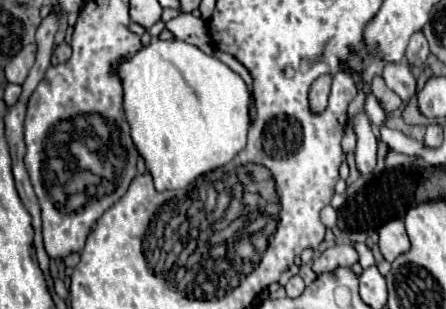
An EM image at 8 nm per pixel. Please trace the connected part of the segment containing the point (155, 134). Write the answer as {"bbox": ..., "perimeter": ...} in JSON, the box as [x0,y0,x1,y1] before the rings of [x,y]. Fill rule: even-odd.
{"bbox":[112,38,250,192],"perimeter":[[[152,38],[152,42],[142,46],[136,54],[122,56],[112,68],[112,74],[120,78],[124,88],[124,116],[130,124],[132,140],[144,158],[146,170],[150,172],[158,192],[186,188],[198,176],[226,166],[246,148],[246,136],[250,128],[248,88],[240,74],[236,74],[216,56],[204,54],[198,46],[178,38]]]}

